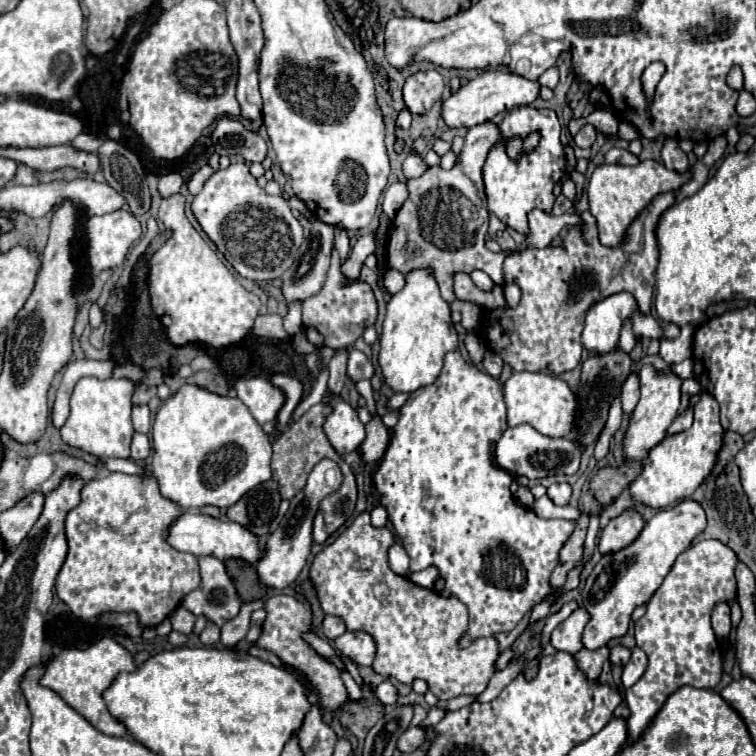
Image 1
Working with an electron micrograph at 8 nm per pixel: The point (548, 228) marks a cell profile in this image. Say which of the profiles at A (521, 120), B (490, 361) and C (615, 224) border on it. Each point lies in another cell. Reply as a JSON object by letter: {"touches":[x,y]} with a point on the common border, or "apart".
{"A":{"touches":[528,220]},"B":"apart","C":"apart"}

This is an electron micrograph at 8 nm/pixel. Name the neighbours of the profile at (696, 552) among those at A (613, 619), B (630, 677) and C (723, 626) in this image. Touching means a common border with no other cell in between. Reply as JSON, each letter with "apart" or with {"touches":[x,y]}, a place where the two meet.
{"A":{"touches":[667,573]},"B":{"touches":[645,669]},"C":{"touches":[710,619]}}

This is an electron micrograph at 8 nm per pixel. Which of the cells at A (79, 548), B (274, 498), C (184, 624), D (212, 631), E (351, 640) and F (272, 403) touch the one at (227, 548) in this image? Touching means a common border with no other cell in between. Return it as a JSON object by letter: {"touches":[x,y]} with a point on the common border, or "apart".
{"A":{"touches":[171,544]},"B":{"touches":[244,527]},"C":"apart","D":"apart","E":"apart","F":"apart"}

